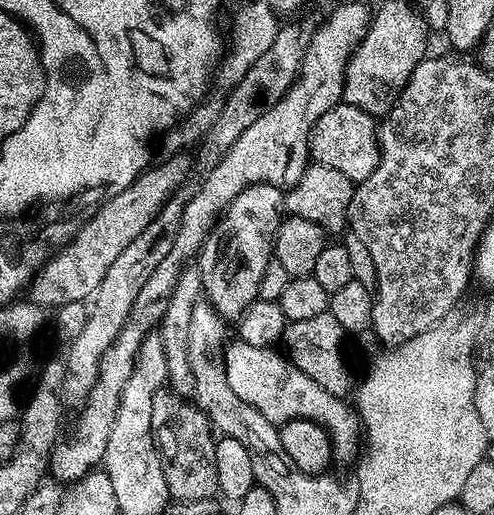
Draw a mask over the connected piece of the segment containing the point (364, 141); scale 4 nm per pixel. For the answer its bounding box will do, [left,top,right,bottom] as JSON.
[308,101,378,182]

